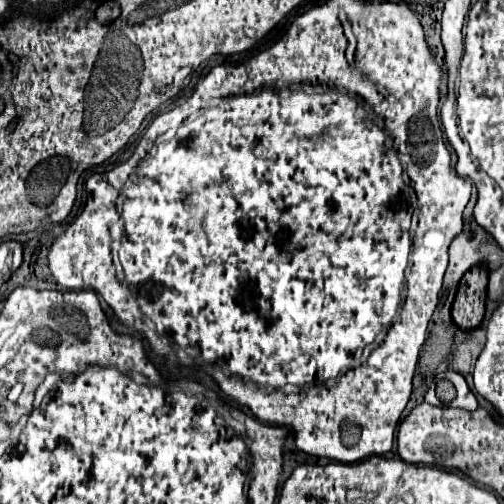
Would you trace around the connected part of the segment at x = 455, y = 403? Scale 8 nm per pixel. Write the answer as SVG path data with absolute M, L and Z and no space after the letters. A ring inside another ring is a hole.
M447 371L447 373L441 373L439 377L451 381L455 385L455 389L457 389L457 397L449 403L451 407L459 407L459 409L467 409L467 411L475 411L477 409L477 399L475 399L475 395L471 393L471 389L467 387L465 379L459 373Z

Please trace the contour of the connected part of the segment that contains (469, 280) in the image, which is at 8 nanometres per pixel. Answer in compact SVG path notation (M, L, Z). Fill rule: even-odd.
M473 267L459 283L451 317L453 323L463 331L471 331L483 321L487 299L487 275L489 271L485 267Z

